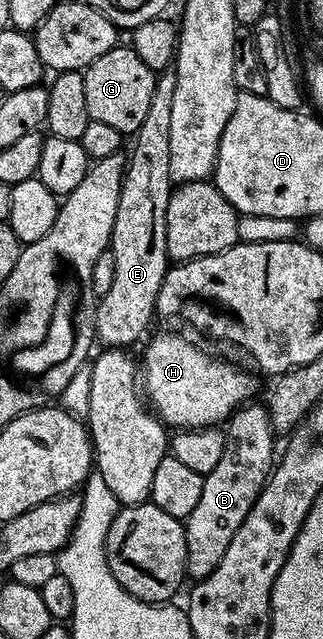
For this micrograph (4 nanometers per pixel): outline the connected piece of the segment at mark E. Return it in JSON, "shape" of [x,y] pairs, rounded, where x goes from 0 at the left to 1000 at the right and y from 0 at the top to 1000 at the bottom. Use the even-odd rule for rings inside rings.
{"shape":[[[511,110],[483,122],[477,149],[464,152],[464,172],[440,197],[415,208],[409,239],[393,239],[384,283],[372,288],[365,335],[353,335],[353,360],[341,393],[353,397],[353,443],[297,477],[297,532],[322,545],[393,546],[458,512],[483,495],[489,454],[514,435],[526,408],[514,385],[514,322],[533,308],[536,286],[526,272],[526,177],[539,161],[542,111]]]}

